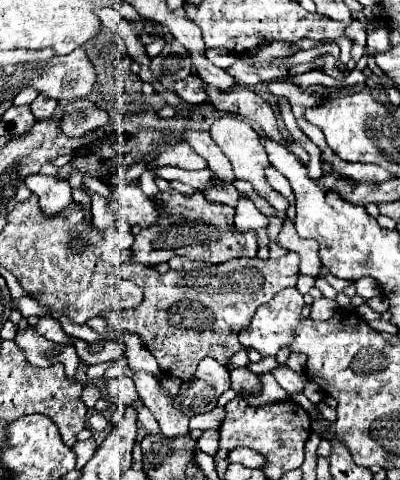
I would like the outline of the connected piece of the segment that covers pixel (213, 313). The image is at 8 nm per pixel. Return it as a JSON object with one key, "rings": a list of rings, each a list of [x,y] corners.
{"rings":[[[288,252],[278,260],[234,258],[200,272],[168,270],[160,274],[152,266],[128,260],[118,274],[136,282],[144,292],[144,300],[136,308],[110,310],[100,316],[108,322],[110,330],[136,332],[164,374],[188,382],[198,362],[206,356],[228,368],[230,356],[244,348],[238,342],[238,332],[252,320],[256,308],[270,302],[280,290],[296,286],[298,262],[300,258]]]}

